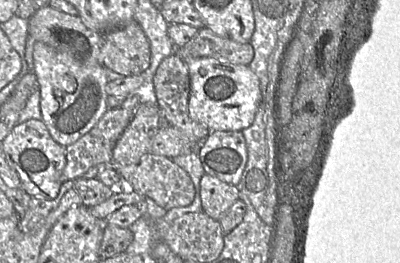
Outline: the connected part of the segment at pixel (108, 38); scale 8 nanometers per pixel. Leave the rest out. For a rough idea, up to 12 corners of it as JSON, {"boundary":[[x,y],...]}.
{"boundary":[[135,21],[102,34],[99,63],[120,75],[150,65]]}

